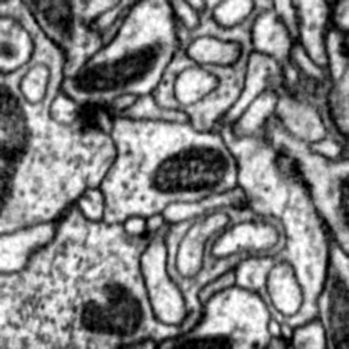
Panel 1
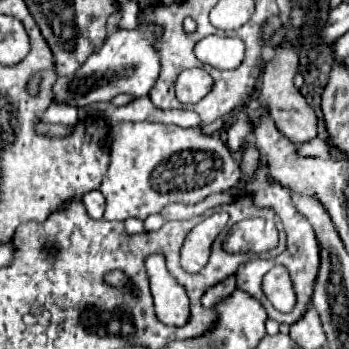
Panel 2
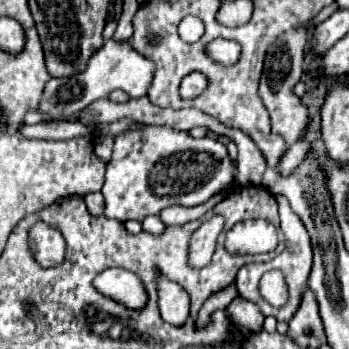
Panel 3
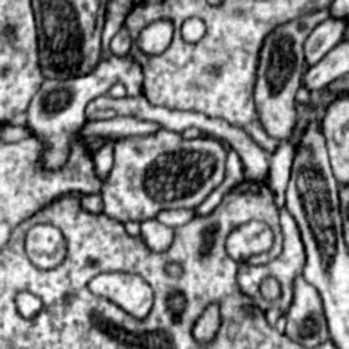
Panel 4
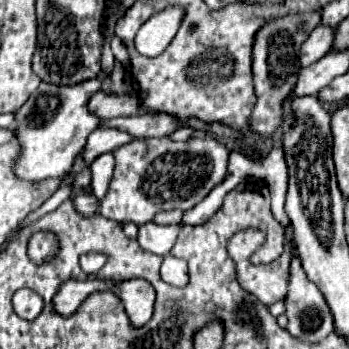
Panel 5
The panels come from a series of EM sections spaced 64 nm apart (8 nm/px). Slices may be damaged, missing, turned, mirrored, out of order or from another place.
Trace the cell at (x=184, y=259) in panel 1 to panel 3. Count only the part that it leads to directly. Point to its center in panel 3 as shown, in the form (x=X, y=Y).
(x=204, y=240)

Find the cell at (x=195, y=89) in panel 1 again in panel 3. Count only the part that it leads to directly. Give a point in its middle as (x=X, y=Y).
(x=192, y=86)

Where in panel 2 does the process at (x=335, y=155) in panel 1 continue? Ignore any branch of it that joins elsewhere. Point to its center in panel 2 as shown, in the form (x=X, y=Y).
(x=315, y=148)

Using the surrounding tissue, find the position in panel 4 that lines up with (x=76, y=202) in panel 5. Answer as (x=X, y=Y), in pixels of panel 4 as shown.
(x=76, y=202)

